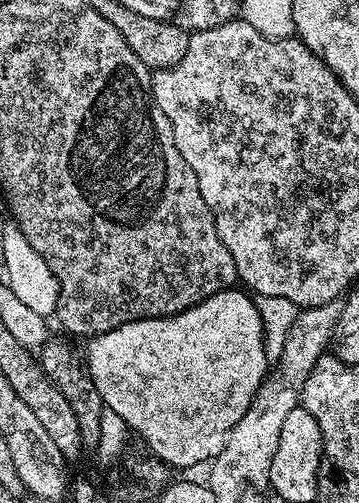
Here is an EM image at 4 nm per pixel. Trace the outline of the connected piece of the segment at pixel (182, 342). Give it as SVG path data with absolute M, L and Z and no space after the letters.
M238 290L221 291L175 315L165 315L155 319L141 319L140 321L132 321L128 325L120 325L108 333L100 333L93 336L87 342L90 344L85 344L86 364L90 370L92 381L102 398L103 408L109 414L111 411L118 418L115 420L125 424L133 434L135 431L150 446L152 451L150 453L165 464L167 468L169 468L168 466L194 467L197 463L206 465L214 460L224 449L224 445L228 441L228 433L232 433L232 429L238 424L240 417L244 417L244 413L248 413L248 405L252 405L252 397L256 397L260 385L266 380L268 360L265 353L265 327L261 323L260 313L257 311L255 300L245 290L242 290L243 292Z

